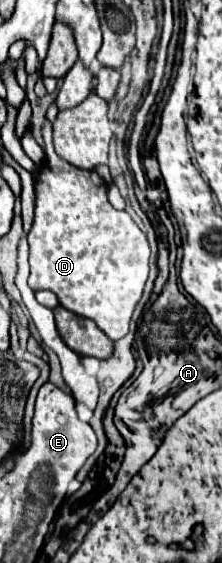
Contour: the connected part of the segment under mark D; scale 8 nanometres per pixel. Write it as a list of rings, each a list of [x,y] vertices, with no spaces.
[[[46,121],[42,129],[46,141],[46,161],[36,177],[36,213],[28,233],[30,245],[30,279],[28,285],[34,291],[48,289],[56,293],[62,307],[76,315],[92,319],[108,339],[118,341],[128,333],[132,311],[142,297],[144,283],[148,279],[150,247],[146,235],[132,221],[126,211],[114,209],[106,199],[106,183],[96,171],[76,169],[68,161],[60,159],[52,147],[52,125]]]

